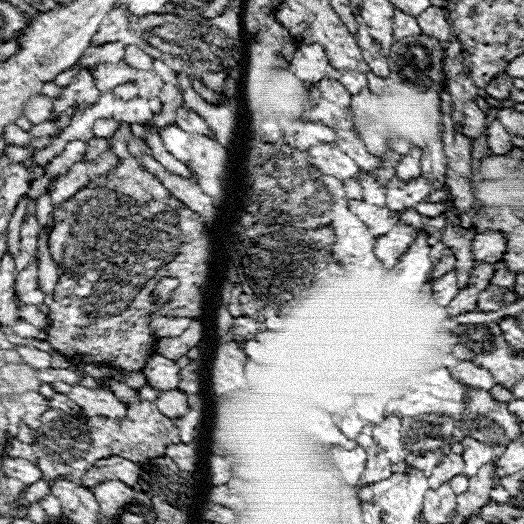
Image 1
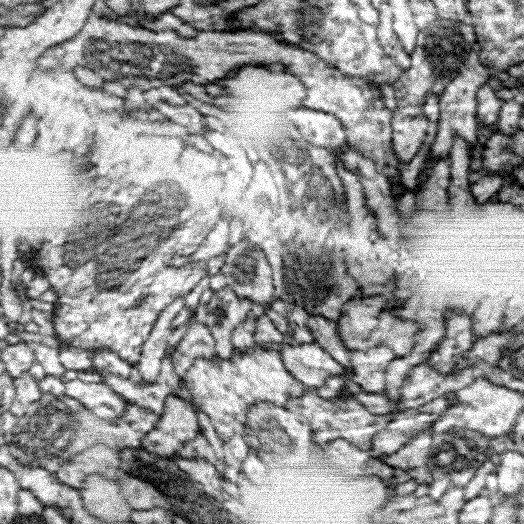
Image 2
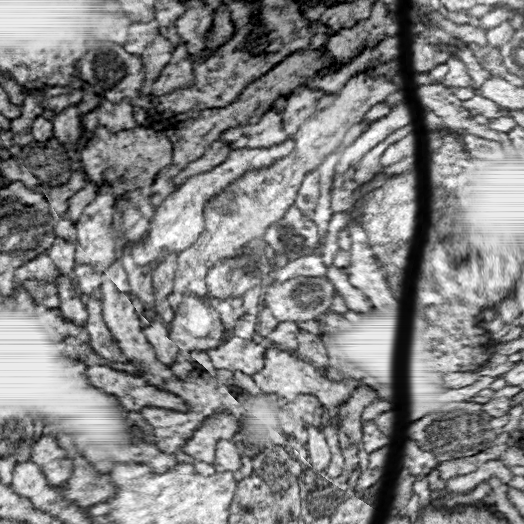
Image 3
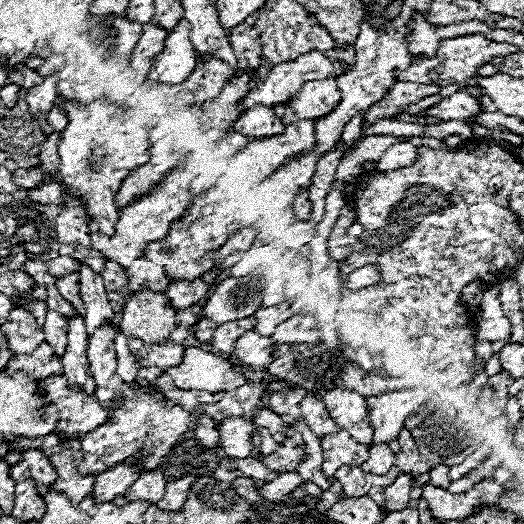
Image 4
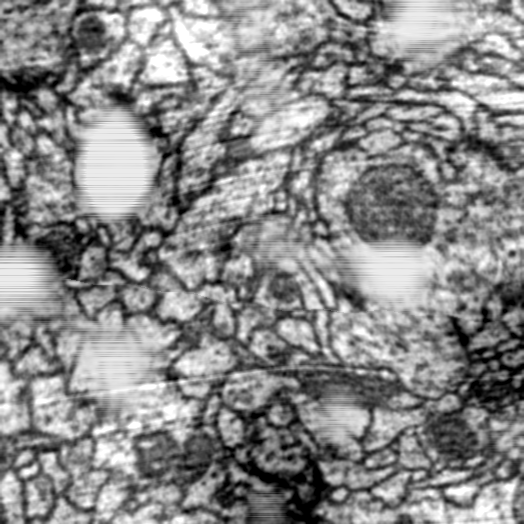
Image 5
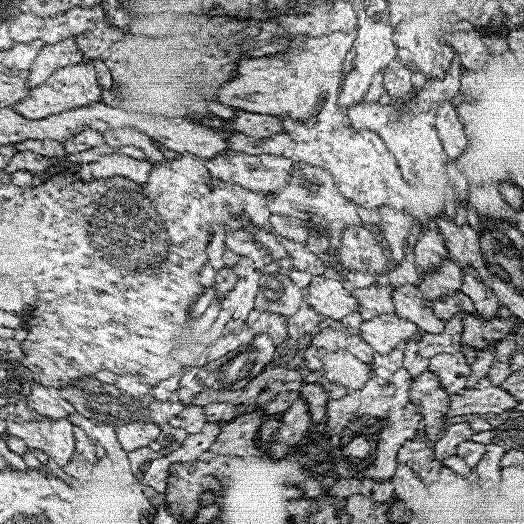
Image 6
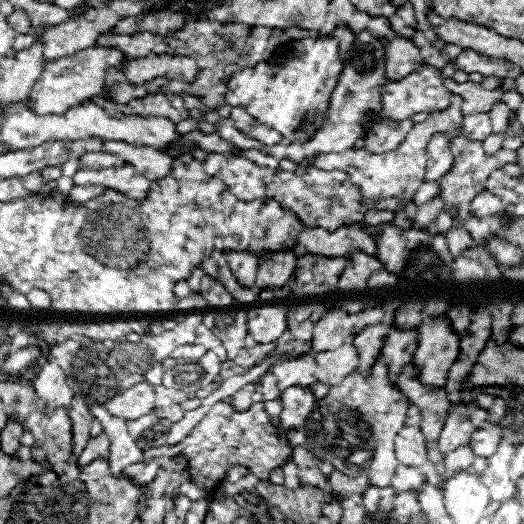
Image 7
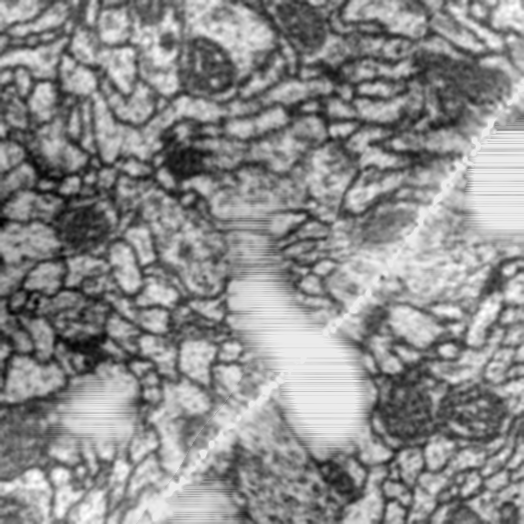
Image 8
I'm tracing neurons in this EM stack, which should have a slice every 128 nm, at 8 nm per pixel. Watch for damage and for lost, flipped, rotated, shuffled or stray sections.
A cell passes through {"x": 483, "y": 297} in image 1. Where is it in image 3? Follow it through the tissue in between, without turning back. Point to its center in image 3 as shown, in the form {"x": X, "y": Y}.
{"x": 44, "y": 294}

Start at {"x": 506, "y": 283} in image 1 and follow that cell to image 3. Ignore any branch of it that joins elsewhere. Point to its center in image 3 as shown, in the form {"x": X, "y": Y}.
{"x": 41, "y": 269}

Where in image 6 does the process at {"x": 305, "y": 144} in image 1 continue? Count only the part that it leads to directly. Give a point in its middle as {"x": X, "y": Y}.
{"x": 255, "y": 126}

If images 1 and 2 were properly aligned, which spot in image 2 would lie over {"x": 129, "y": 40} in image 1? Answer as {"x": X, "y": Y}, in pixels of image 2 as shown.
{"x": 88, "y": 60}

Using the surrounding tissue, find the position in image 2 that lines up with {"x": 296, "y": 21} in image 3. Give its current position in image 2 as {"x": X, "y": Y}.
{"x": 252, "y": 6}

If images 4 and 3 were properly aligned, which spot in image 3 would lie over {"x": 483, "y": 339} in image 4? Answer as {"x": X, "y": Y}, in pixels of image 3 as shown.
{"x": 495, "y": 357}

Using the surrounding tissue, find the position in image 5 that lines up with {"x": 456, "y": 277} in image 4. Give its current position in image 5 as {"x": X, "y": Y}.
{"x": 478, "y": 288}

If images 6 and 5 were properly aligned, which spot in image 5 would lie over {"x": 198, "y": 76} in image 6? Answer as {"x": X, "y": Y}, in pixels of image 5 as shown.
{"x": 312, "y": 53}

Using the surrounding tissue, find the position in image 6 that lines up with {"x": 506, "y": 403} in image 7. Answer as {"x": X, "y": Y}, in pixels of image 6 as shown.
{"x": 499, "y": 423}

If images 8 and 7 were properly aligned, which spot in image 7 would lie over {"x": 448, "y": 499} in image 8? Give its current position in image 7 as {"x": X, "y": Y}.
{"x": 38, "y": 459}

